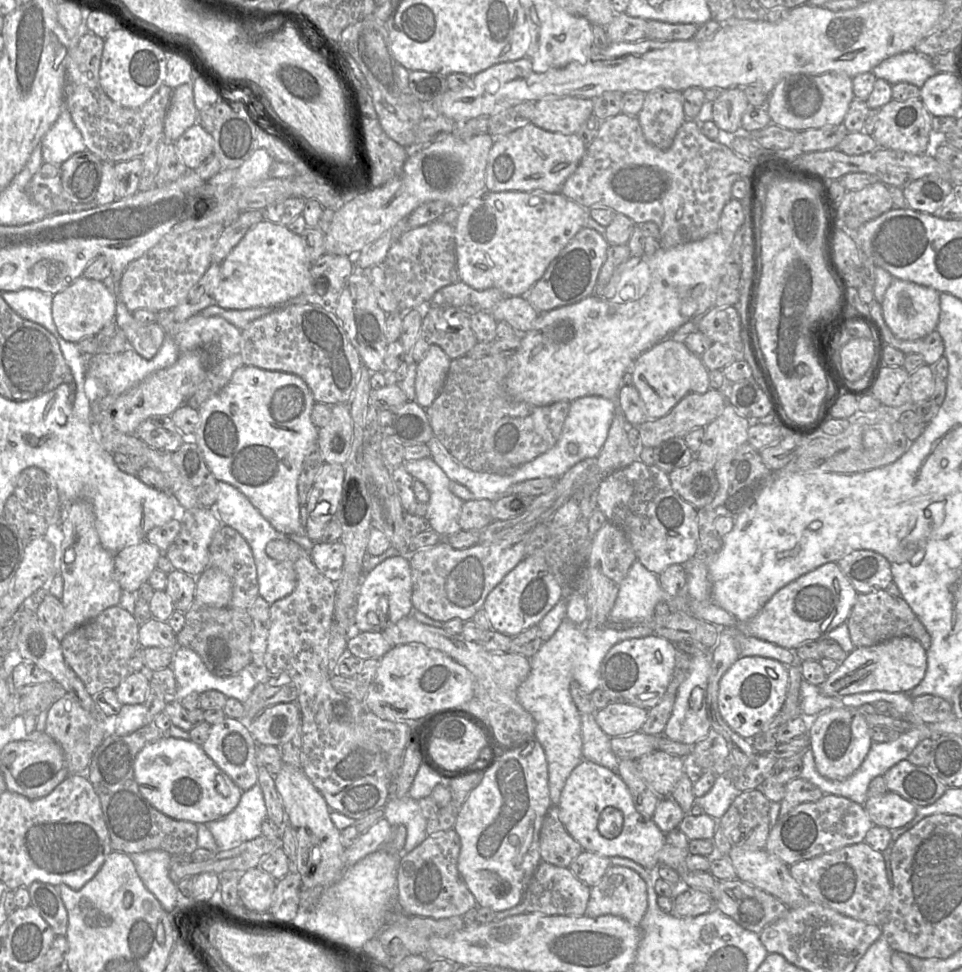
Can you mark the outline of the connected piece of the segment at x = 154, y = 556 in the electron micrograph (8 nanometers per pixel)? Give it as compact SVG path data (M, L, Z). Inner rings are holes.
M146 540L114 554L115 577L121 589L135 593L141 585L148 583L161 555L163 553Z

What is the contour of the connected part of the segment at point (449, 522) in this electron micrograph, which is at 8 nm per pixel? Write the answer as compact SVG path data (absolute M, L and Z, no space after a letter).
M431 457L404 460L402 465L414 479L423 482L430 493L425 518L429 520L431 529L443 537L461 531L458 518L464 502L451 492L451 479L445 472Z

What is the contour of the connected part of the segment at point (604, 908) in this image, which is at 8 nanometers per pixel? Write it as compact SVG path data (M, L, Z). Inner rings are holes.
M611 865L599 882L590 888L590 897L584 915L588 917L619 916L633 926L639 926L647 906L647 885L643 878L629 867Z

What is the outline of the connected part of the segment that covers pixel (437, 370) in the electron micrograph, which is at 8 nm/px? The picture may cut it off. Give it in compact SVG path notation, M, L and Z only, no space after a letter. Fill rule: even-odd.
M431 345L425 357L418 362L415 379L415 400L423 408L429 407L440 393L450 367L451 359L437 345Z

